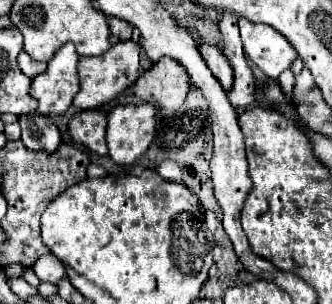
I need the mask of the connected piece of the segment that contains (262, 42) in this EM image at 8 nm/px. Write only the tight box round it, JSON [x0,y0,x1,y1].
[240,19,298,79]

